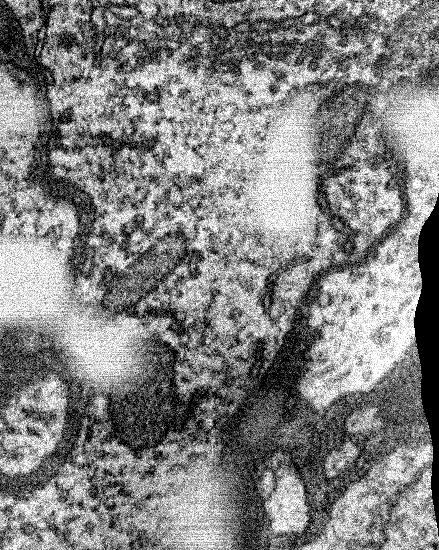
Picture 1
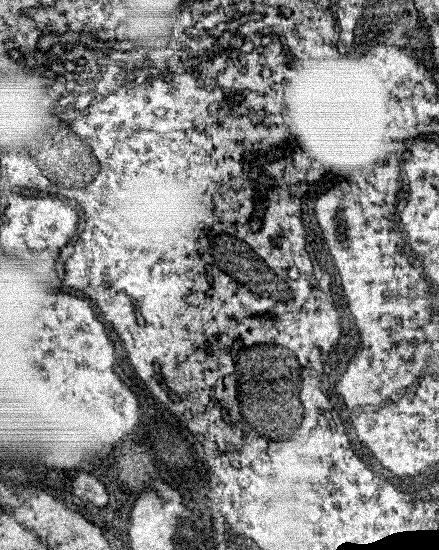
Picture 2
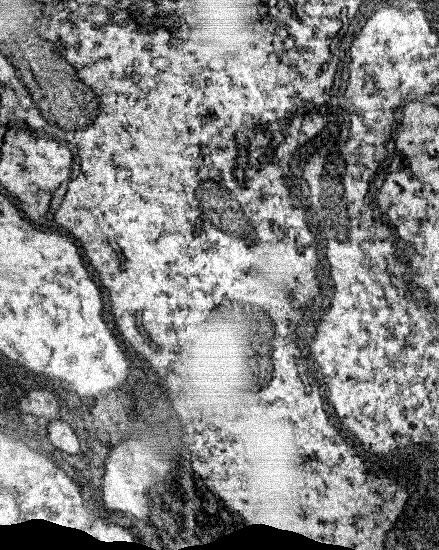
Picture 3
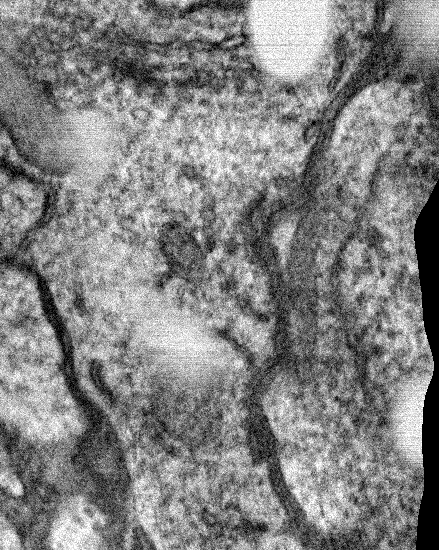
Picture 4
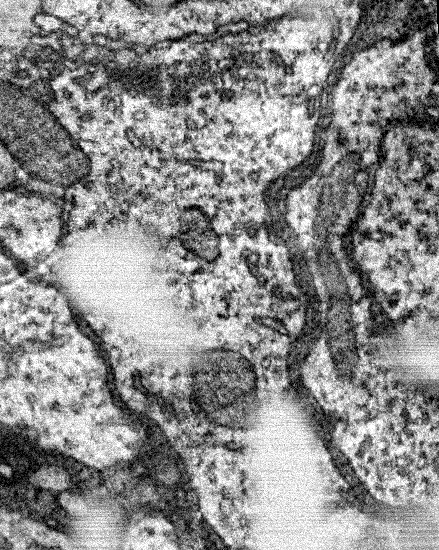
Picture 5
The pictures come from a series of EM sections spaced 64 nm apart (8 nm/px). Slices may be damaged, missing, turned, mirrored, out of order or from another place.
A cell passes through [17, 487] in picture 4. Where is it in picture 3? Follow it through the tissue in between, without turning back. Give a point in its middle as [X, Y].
[62, 436]

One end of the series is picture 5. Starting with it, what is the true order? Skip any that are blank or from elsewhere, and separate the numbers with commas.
5, 4, 3, 2, 1

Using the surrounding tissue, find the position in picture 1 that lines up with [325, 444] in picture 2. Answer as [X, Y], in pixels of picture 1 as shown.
[100, 445]

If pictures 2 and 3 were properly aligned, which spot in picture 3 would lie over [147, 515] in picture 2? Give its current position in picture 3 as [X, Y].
[117, 464]

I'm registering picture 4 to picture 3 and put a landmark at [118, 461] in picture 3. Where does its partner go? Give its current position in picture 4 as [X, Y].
[61, 508]

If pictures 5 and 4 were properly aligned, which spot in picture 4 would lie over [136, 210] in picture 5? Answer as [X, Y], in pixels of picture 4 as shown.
[120, 205]

